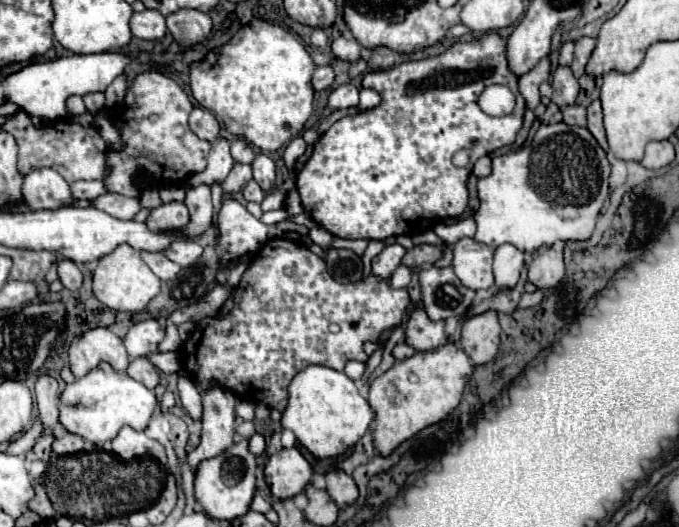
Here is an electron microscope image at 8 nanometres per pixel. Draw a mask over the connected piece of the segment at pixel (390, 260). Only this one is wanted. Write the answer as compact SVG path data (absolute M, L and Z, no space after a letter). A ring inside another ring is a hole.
M392 244L386 246L374 260L372 260L372 274L382 278L384 282L390 282L392 272L400 266L402 256L406 254L406 250L400 244Z

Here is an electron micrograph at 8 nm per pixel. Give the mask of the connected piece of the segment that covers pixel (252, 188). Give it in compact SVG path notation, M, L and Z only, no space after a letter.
M250 180L246 186L244 186L244 190L242 190L242 194L244 194L244 198L248 200L248 202L262 202L264 200L264 192L262 192L262 188L254 182L254 180Z

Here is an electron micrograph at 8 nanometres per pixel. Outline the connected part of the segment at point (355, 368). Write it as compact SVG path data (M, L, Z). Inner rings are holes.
M348 362L346 368L344 368L344 374L346 374L350 380L358 380L358 378L362 378L364 368L366 368L366 364L362 364L362 362Z

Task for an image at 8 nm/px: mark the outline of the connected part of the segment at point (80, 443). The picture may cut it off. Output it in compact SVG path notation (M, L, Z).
M66 434L64 438L60 440L54 440L52 444L52 450L60 456L64 454L78 454L84 450L84 440L80 436L74 436L74 434Z

